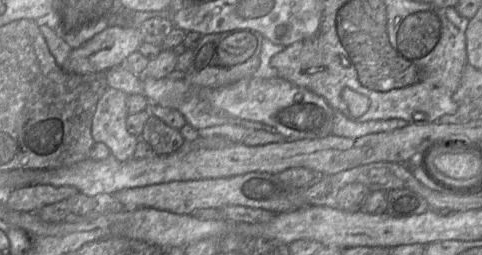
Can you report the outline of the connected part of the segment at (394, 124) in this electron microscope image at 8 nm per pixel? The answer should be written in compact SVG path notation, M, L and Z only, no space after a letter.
M334 110L331 135L348 138L359 138L371 133L392 131L405 127L408 124L409 122L396 118L356 122L346 117L341 111Z

